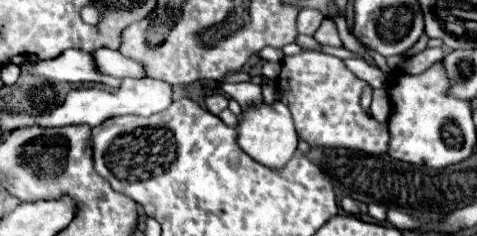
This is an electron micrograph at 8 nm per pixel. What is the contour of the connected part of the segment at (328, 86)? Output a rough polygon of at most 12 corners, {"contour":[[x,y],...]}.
{"contour":[[322,52],[284,56],[276,78],[312,148],[388,152],[360,106],[366,80]]}

